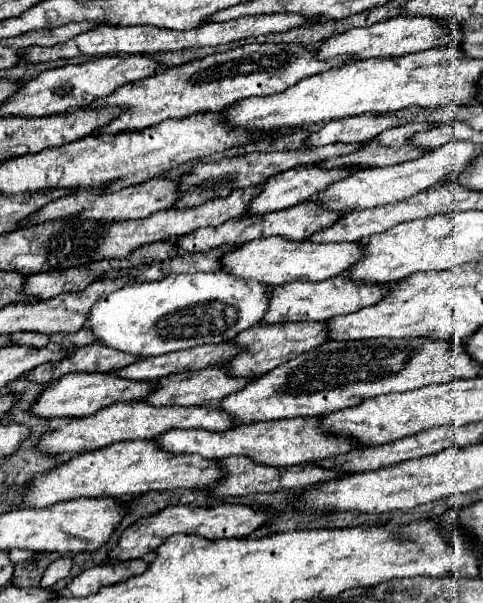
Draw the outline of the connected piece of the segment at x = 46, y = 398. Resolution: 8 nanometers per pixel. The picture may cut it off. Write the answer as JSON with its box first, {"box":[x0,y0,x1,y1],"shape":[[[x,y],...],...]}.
{"box":[33,373,155,417],"shape":[[[91,373],[91,375],[63,375],[53,381],[37,399],[33,413],[39,417],[87,417],[99,409],[117,401],[139,401],[155,389],[153,381],[129,381],[115,373]]]}

